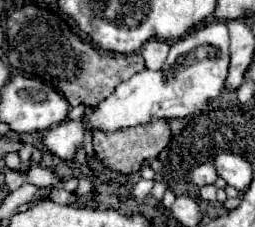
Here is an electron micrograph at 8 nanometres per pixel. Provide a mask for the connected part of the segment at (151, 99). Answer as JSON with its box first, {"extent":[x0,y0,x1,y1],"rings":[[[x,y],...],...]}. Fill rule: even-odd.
{"extent":[41,21,229,161],"rings":[[[213,21],[213,23],[201,25],[199,29],[193,29],[191,33],[187,33],[185,37],[181,37],[179,41],[175,41],[171,45],[169,57],[165,59],[165,65],[159,71],[143,69],[143,71],[135,73],[131,79],[119,83],[115,87],[115,91],[105,101],[101,101],[97,107],[91,109],[91,113],[85,113],[77,121],[67,119],[67,121],[51,127],[49,131],[45,131],[43,137],[41,137],[41,145],[45,147],[45,151],[49,155],[55,155],[63,161],[75,161],[77,149],[81,149],[85,145],[87,129],[101,131],[101,133],[115,133],[119,129],[143,125],[143,123],[149,123],[153,119],[185,119],[185,117],[193,115],[195,111],[203,111],[211,101],[215,101],[223,93],[227,73],[229,73],[227,69],[229,69],[229,33],[227,33],[227,25],[223,21]]]}

